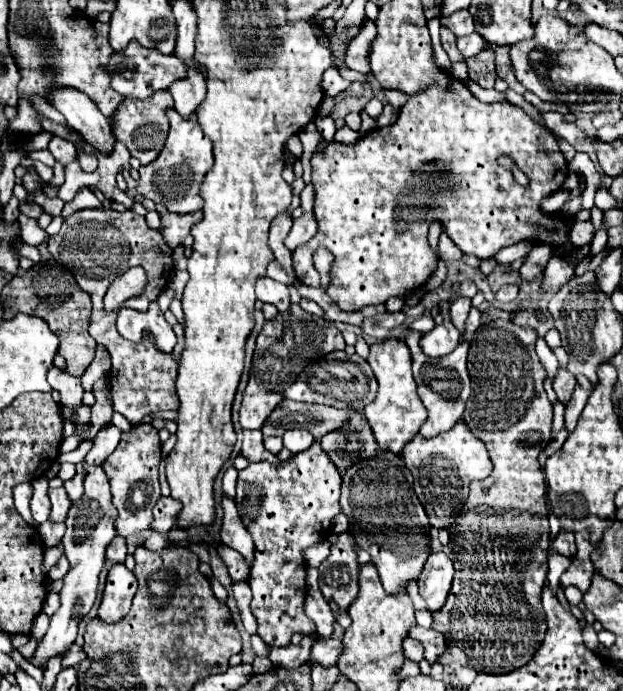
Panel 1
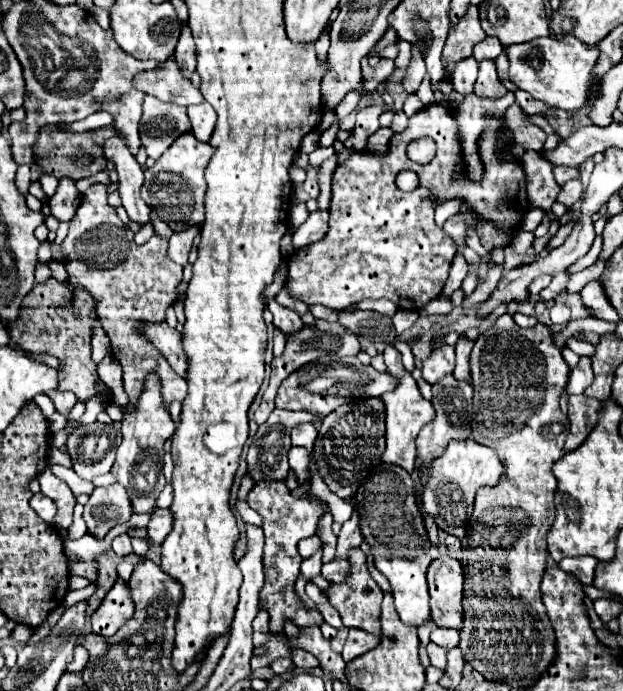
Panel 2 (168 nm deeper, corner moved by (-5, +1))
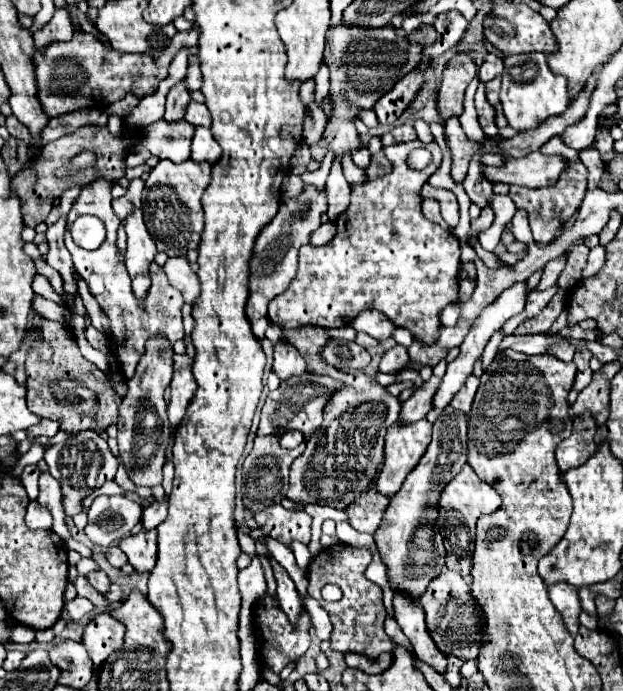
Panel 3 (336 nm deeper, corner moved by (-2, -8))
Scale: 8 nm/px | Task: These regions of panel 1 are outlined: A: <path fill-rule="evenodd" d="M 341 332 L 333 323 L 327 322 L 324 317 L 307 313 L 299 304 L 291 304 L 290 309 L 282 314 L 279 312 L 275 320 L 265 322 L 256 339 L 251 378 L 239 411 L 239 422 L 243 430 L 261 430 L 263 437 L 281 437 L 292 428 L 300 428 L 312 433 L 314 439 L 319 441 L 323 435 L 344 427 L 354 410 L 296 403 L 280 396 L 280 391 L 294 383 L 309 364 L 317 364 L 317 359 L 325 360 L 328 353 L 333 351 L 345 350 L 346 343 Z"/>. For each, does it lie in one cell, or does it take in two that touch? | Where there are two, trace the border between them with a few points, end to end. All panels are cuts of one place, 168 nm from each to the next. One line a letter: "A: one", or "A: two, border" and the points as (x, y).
A: two, border (283, 399), (266, 416), (260, 429)

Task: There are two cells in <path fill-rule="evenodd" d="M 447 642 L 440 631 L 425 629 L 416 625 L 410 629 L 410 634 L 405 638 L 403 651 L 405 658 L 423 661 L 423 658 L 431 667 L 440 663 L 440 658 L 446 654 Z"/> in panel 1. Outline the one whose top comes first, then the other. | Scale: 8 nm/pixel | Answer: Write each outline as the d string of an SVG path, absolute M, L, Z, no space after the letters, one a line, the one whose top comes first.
M416 625L410 629L409 637L423 645L425 650L424 659L431 667L440 663L440 658L446 654L447 642L445 637L440 631L434 630L434 628L425 629Z
M406 637L403 643L403 651L405 658L417 661L417 663L423 661L425 650L423 645L419 641Z

